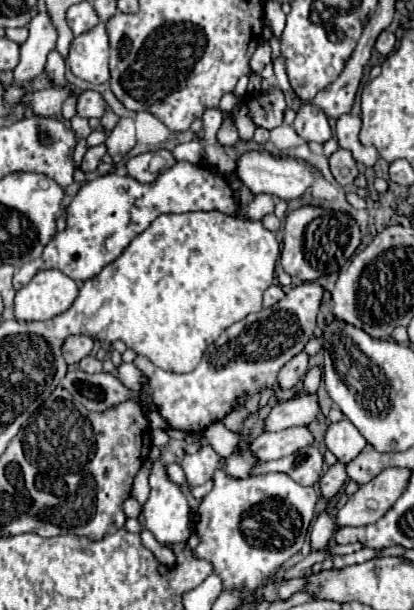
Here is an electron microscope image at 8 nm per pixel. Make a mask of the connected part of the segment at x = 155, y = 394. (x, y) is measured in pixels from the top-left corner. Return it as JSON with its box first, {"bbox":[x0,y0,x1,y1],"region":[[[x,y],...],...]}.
{"bbox":[136,282,320,432],"region":[[[304,282],[300,286],[294,286],[272,308],[250,314],[224,330],[222,336],[204,352],[200,366],[190,374],[166,372],[150,364],[150,360],[146,360],[144,356],[136,356],[136,368],[148,378],[150,402],[156,404],[160,416],[168,422],[170,428],[182,432],[202,432],[212,422],[224,420],[224,416],[234,410],[236,400],[242,394],[252,396],[256,392],[264,392],[276,382],[280,368],[304,350],[316,326],[320,300],[320,284]]]}

